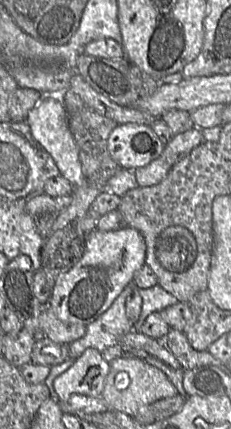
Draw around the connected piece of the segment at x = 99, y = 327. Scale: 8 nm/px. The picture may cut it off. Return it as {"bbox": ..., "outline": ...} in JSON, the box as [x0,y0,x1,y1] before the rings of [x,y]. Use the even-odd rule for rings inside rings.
{"bbox":[69,283,135,358],"outline":[[[131,283],[128,284],[106,311],[86,325],[85,334],[69,344],[69,358],[77,358],[87,348],[95,348],[102,353],[110,346],[122,345],[122,337],[133,330],[135,324],[130,322],[125,309],[126,298],[132,289]]]}

